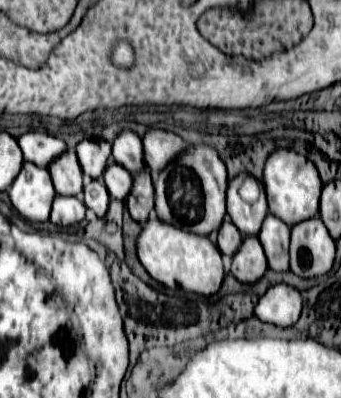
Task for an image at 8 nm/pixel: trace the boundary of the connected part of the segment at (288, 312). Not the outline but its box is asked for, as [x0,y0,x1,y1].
[254,284,302,326]

